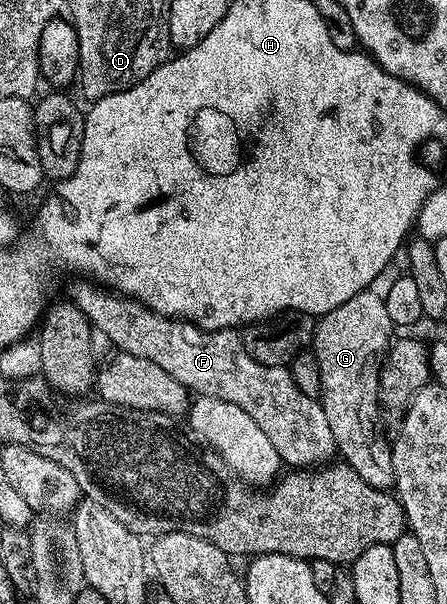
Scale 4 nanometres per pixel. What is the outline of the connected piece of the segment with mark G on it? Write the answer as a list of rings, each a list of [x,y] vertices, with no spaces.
[[[366,290],[355,294],[355,298],[347,298],[343,306],[335,306],[325,316],[316,321],[313,330],[311,351],[319,366],[319,382],[321,393],[319,399],[327,423],[331,426],[331,434],[335,436],[340,459],[376,488],[386,490],[393,488],[393,450],[388,439],[377,433],[377,410],[379,411],[378,369],[379,358],[389,351],[390,343],[395,336],[395,325],[387,314],[384,295],[377,290]]]

